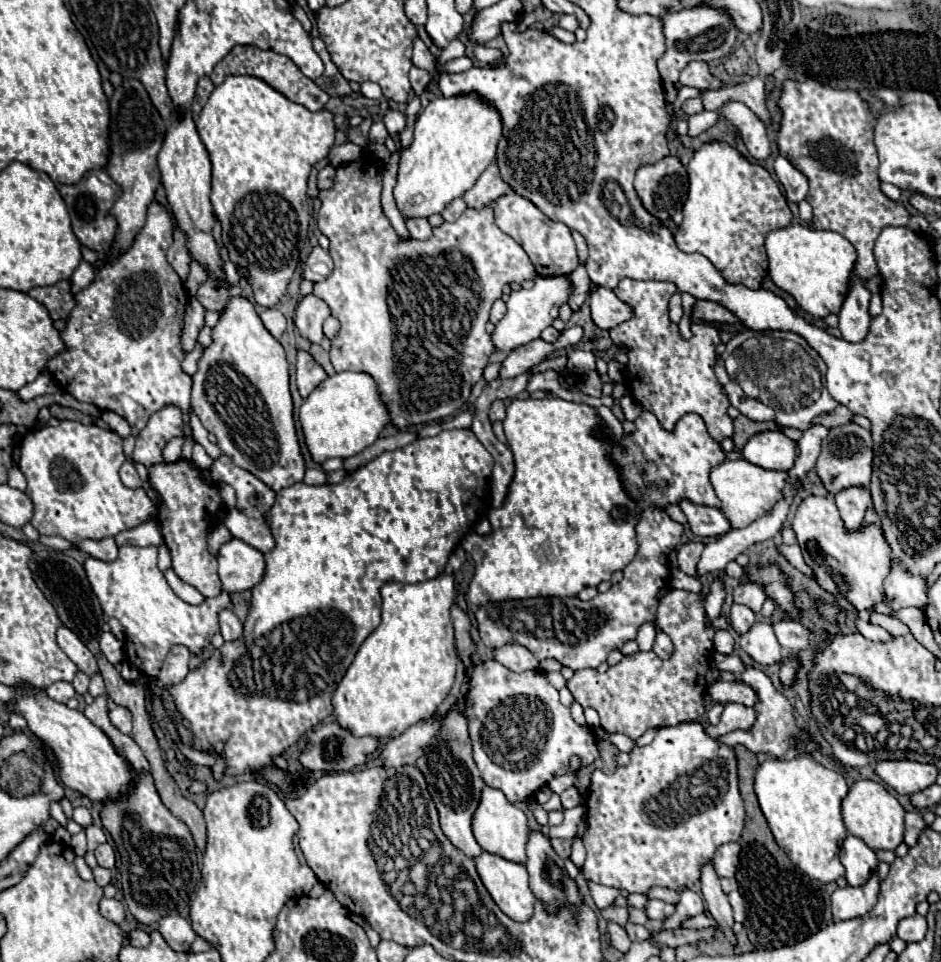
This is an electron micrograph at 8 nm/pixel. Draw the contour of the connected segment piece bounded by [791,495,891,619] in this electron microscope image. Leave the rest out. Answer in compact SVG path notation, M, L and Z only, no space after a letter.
M819 495L805 497L799 503L791 523L805 563L813 569L817 583L827 593L843 593L859 609L859 617L867 619L867 609L875 607L879 601L885 601L883 577L887 577L887 571L891 567L891 547L887 547L879 523L855 533L847 533L843 521L839 519L837 507L813 507L817 499Z

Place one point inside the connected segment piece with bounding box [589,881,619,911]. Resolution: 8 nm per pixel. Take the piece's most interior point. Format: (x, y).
(603, 896)

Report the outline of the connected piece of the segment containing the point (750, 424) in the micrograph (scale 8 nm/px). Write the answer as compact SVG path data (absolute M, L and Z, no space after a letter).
M739 415L737 419L733 419L733 443L735 443L735 451L741 451L743 445L747 443L749 437L761 433L761 431L775 431L779 429L777 423L771 423L771 421L765 421L765 423L757 423L757 421L751 421L747 419L745 415Z

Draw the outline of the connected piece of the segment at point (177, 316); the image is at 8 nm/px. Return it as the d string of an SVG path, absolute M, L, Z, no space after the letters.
M151 203L147 211L147 221L141 233L135 237L131 249L109 261L109 265L99 271L99 277L95 277L95 281L89 287L85 287L81 293L75 295L75 307L67 317L67 327L65 331L59 333L65 343L65 351L57 353L53 359L47 361L47 371L51 371L51 377L59 383L59 387L69 395L73 395L77 401L91 403L101 411L109 409L125 417L133 427L133 435L137 435L145 427L147 419L155 411L167 405L179 407L183 411L185 437L193 441L193 465L203 471L213 465L213 459L193 439L189 425L191 377L181 369L181 359L185 357L181 349L181 331L189 297L187 291L183 289L179 275L165 259L167 247L171 243L173 243L171 217L165 211L165 207L161 207L159 203Z

